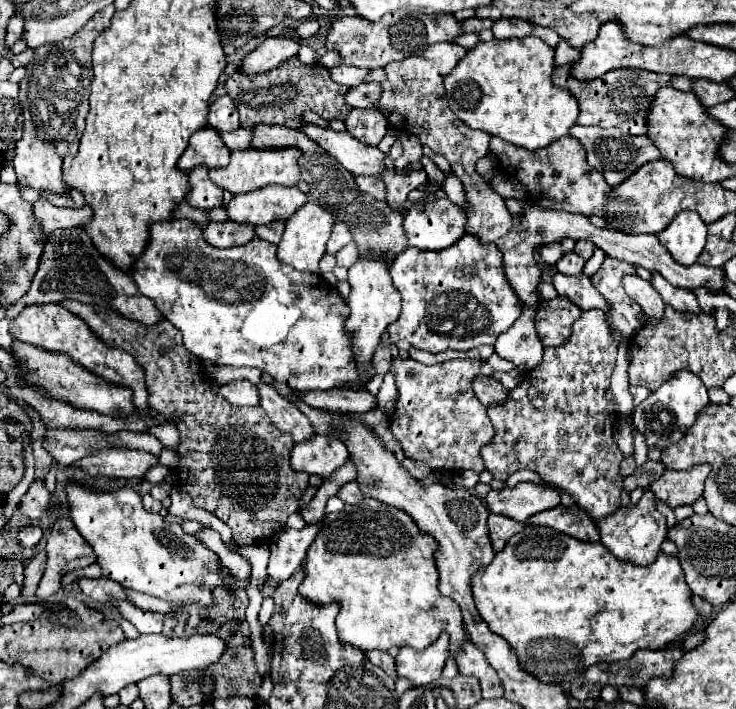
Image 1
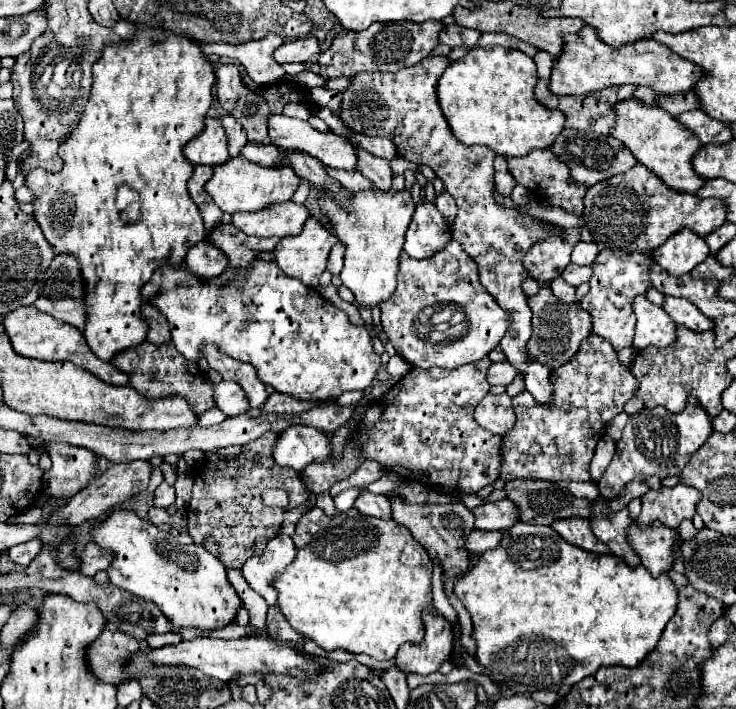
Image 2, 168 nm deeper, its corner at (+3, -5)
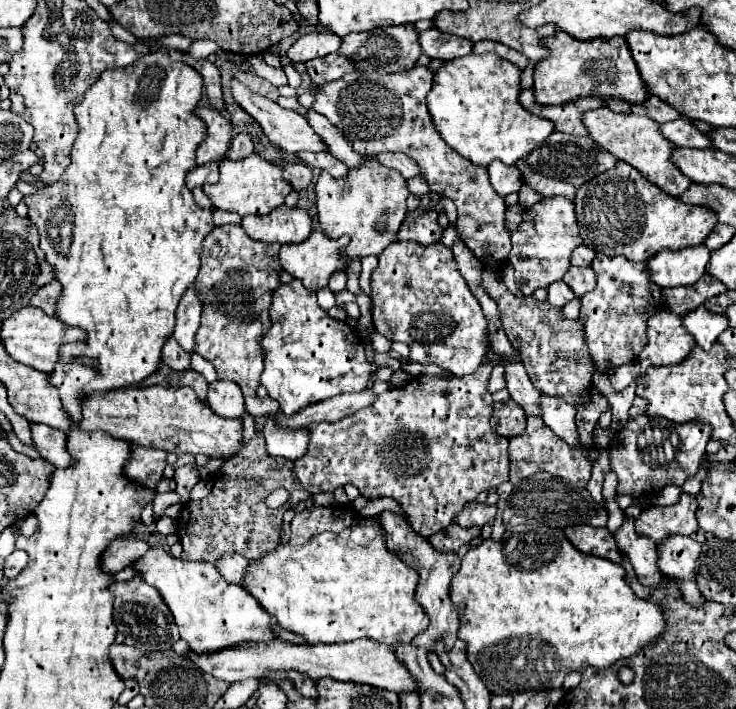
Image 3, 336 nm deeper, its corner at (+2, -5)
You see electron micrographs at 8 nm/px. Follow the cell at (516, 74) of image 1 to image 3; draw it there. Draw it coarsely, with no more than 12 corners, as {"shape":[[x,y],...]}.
{"shape":[[494,53],[446,61],[426,97],[442,139],[514,165],[554,123]]}

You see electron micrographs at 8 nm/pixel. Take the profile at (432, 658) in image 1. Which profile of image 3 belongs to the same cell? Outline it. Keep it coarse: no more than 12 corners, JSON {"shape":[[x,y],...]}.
{"shape":[[382,511],[390,551],[420,575],[414,597],[430,625],[412,643],[450,651],[458,609],[448,585],[456,553],[430,547],[402,517]]}

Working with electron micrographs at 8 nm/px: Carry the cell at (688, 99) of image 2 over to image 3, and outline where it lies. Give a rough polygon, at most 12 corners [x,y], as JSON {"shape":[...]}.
{"shape":[[652,95],[634,105],[636,115],[658,121],[674,121],[682,115],[670,103]]}

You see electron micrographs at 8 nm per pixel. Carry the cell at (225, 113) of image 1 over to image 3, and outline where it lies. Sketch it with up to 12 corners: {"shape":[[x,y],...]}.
{"shape":[[248,133],[234,135],[228,159],[240,161],[254,151]]}

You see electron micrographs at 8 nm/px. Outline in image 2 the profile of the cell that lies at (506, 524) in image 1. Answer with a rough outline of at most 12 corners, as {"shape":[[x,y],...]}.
{"shape":[[471,531],[465,551],[481,555],[501,541],[501,531]]}

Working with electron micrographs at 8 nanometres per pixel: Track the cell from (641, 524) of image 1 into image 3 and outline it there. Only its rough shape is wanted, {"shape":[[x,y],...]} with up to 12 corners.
{"shape":[[670,535],[658,543],[658,569],[694,579],[700,543]]}

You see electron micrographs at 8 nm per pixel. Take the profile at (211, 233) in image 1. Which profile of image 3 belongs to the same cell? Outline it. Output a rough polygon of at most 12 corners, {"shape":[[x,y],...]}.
{"shape":[[192,283],[178,303],[174,339],[188,353],[202,313]]}

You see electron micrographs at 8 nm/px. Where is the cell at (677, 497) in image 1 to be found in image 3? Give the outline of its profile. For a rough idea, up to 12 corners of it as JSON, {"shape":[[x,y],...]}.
{"shape":[[694,497],[652,505],[636,519],[638,535],[660,543],[698,529]]}

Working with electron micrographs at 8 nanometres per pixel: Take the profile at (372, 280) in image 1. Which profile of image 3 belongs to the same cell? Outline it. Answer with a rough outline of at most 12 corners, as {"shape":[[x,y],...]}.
{"shape":[[382,167],[322,171],[316,207],[328,237],[348,235],[346,267],[382,255],[408,213],[406,179]]}

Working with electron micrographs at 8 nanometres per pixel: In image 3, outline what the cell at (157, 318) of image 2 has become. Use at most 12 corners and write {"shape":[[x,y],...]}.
{"shape":[[168,337],[162,361],[176,371],[190,369],[190,355]]}

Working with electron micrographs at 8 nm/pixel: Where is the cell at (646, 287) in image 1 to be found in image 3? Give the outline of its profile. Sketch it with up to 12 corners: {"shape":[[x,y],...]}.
{"shape":[[658,311],[646,321],[638,357],[674,365],[692,351],[682,317]]}

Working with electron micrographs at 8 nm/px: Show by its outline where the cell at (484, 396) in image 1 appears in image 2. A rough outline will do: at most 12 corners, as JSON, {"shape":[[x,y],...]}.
{"shape":[[489,393],[475,409],[481,427],[505,435],[515,425],[507,393]]}

